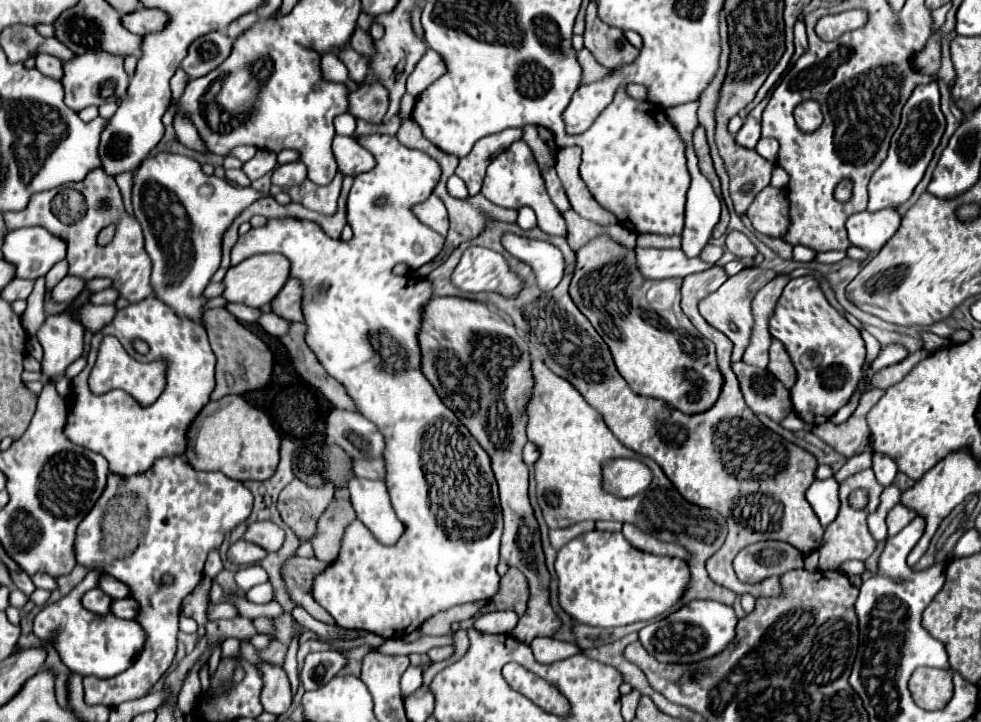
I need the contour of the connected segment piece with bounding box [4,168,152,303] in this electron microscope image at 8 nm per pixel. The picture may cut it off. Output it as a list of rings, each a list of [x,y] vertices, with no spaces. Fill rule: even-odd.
[[[102,168],[92,170],[92,174],[84,178],[84,182],[64,184],[56,190],[34,194],[26,210],[4,214],[4,222],[8,230],[24,228],[24,226],[42,226],[48,228],[54,236],[62,238],[68,246],[66,258],[70,264],[70,274],[82,276],[86,280],[106,276],[114,282],[112,286],[118,290],[118,294],[130,303],[140,302],[152,294],[150,284],[152,262],[144,249],[142,228],[136,218],[132,218],[124,210],[122,194],[114,176],[104,174]],[[102,200],[110,200],[110,208],[100,210],[98,204]],[[106,226],[116,226],[116,232],[110,244],[100,246],[98,234]]]

